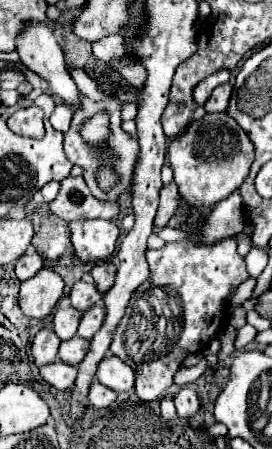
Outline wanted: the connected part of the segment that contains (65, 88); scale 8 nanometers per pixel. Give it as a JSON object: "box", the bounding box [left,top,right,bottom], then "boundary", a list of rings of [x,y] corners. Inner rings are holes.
{"box":[16,19,78,111],"boundary":[[[28,19],[28,21],[24,23],[24,29],[20,31],[20,35],[16,37],[16,51],[18,51],[20,59],[22,59],[22,63],[24,63],[30,71],[38,73],[40,77],[44,77],[44,79],[50,83],[50,91],[52,91],[54,97],[58,97],[62,103],[70,105],[72,111],[78,107],[78,87],[76,87],[76,83],[72,81],[70,71],[68,71],[66,61],[64,61],[64,53],[62,53],[58,41],[56,41],[52,29],[50,29],[46,23],[38,23],[38,21],[34,21],[34,19]]]}

